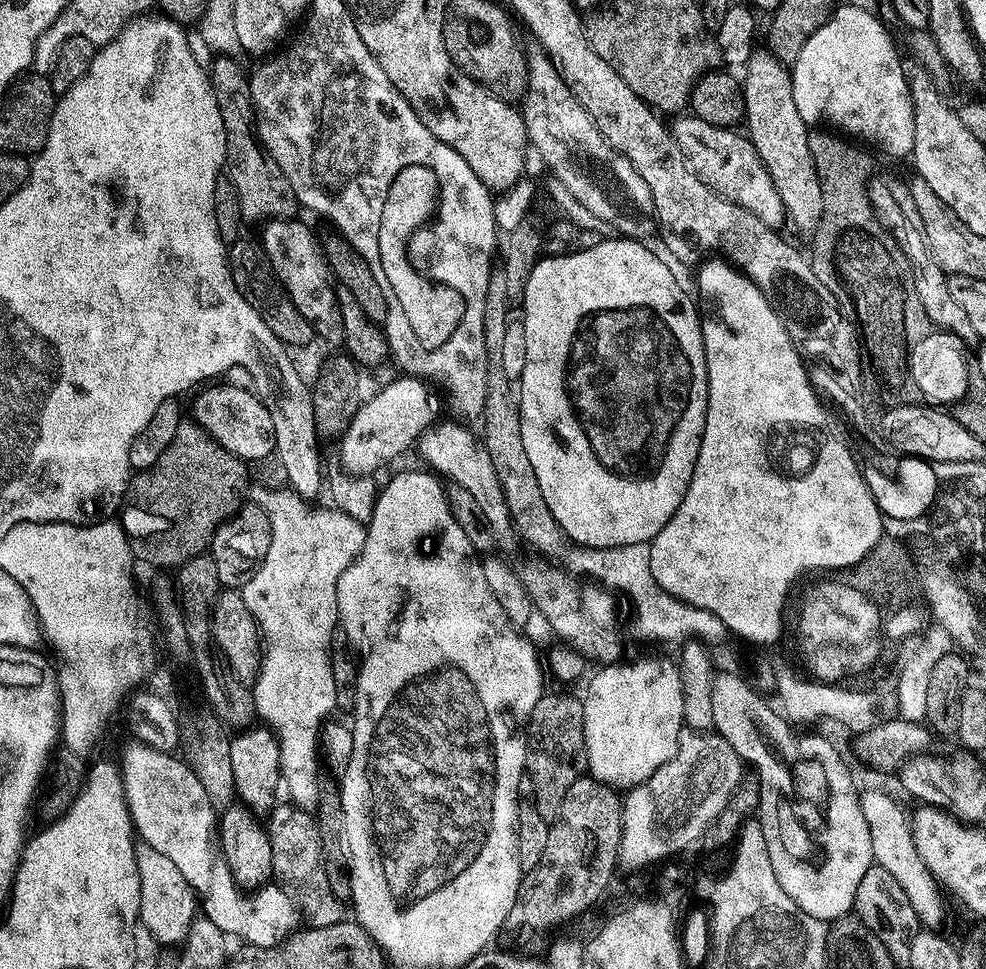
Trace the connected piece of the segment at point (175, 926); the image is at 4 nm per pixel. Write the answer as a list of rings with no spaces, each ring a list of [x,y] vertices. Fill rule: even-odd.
[[[140,840],[135,843],[135,860],[140,880],[139,919],[141,925],[150,930],[157,943],[170,946],[183,941],[196,916],[194,913],[196,898],[193,891],[189,889],[184,876],[180,874],[180,870],[174,863],[146,842]],[[142,850],[146,850],[146,856],[142,860],[138,860]]]

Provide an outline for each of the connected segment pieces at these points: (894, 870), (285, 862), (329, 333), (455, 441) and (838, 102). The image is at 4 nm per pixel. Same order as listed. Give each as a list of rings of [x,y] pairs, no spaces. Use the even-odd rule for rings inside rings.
[[[860,792],[862,818],[866,818],[866,826],[870,826],[870,846],[872,859],[882,866],[906,890],[906,898],[910,898],[910,906],[914,906],[916,919],[925,929],[936,930],[944,920],[944,900],[940,897],[941,885],[925,864],[921,864],[918,850],[914,846],[914,834],[909,813],[900,809],[900,804],[888,792]]]
[[[280,802],[277,803],[276,807],[272,809],[270,815],[267,817],[266,827],[268,830],[268,837],[270,838],[270,854],[272,855],[272,874],[275,883],[281,888],[287,889],[289,896],[292,897],[292,899],[296,903],[296,907],[299,908],[299,915],[303,917],[305,921],[306,919],[308,919],[307,923],[313,928],[325,928],[326,926],[334,926],[335,924],[339,924],[341,920],[345,919],[346,908],[345,905],[334,896],[334,892],[330,890],[330,883],[327,882],[326,870],[323,868],[323,862],[320,858],[320,855],[322,854],[322,842],[319,840],[319,827],[316,824],[315,815],[313,815],[313,813],[311,812],[305,812],[304,809],[299,808],[297,804],[291,802]]]
[[[277,218],[263,225],[263,250],[269,258],[271,273],[284,285],[294,306],[308,321],[314,322],[315,335],[320,340],[329,340],[339,345],[344,338],[340,303],[336,301],[338,291],[334,277],[328,269],[328,259],[324,257],[317,233],[312,233],[300,218]]]
[[[449,420],[442,424],[431,425],[418,440],[418,449],[423,458],[430,464],[433,471],[439,475],[448,476],[453,483],[469,490],[474,497],[474,502],[482,509],[482,514],[490,520],[490,526],[496,533],[497,539],[504,539],[508,529],[513,529],[508,504],[506,504],[501,482],[497,478],[494,464],[483,441],[462,425],[463,423]]]
[[[847,2],[837,7],[826,26],[802,46],[802,54],[798,54],[795,64],[791,65],[794,106],[798,106],[798,114],[802,114],[804,123],[809,126],[815,126],[819,120],[829,120],[833,129],[843,130],[849,137],[861,136],[892,156],[908,158],[914,146],[914,95],[904,77],[906,69],[897,41],[896,44],[892,41],[891,34],[878,17],[876,12],[867,12]]]

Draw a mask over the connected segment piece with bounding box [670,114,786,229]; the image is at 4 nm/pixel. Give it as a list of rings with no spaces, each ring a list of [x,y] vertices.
[[[680,114],[673,120],[676,121],[671,121],[670,124],[672,137],[682,150],[692,175],[697,176],[716,195],[723,196],[730,203],[754,214],[763,224],[779,229],[780,223],[785,223],[786,213],[782,198],[747,135],[740,133],[739,136],[739,131],[710,125],[693,114]]]

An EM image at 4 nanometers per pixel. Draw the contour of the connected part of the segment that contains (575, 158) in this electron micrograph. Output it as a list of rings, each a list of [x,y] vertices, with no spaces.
[[[535,50],[536,52],[529,51],[527,53],[528,58],[528,90],[522,97],[522,115],[524,117],[524,125],[528,131],[528,138],[533,149],[537,148],[540,151],[540,156],[544,159],[546,167],[552,171],[551,175],[562,182],[562,186],[566,186],[566,190],[570,190],[570,194],[574,194],[574,198],[578,198],[578,202],[582,202],[582,206],[586,206],[586,210],[592,211],[594,214],[598,214],[598,218],[602,218],[602,222],[610,222],[615,231],[624,238],[648,238],[651,232],[655,233],[658,228],[658,221],[656,218],[656,207],[652,201],[652,191],[650,186],[646,186],[646,182],[642,182],[642,174],[638,174],[638,170],[634,170],[634,166],[628,159],[625,158],[618,150],[614,150],[614,146],[610,146],[610,142],[606,137],[600,133],[596,123],[590,118],[588,111],[577,102],[574,98],[572,90],[566,86],[566,82],[560,77],[560,71],[556,69],[556,63],[551,60],[547,52],[543,50]]]

